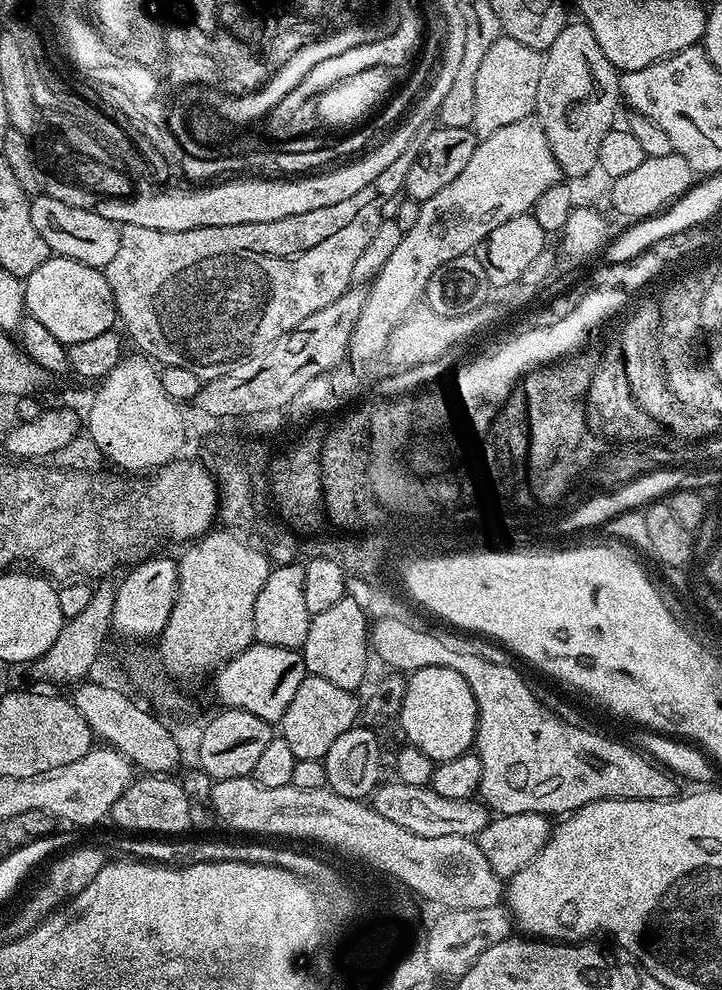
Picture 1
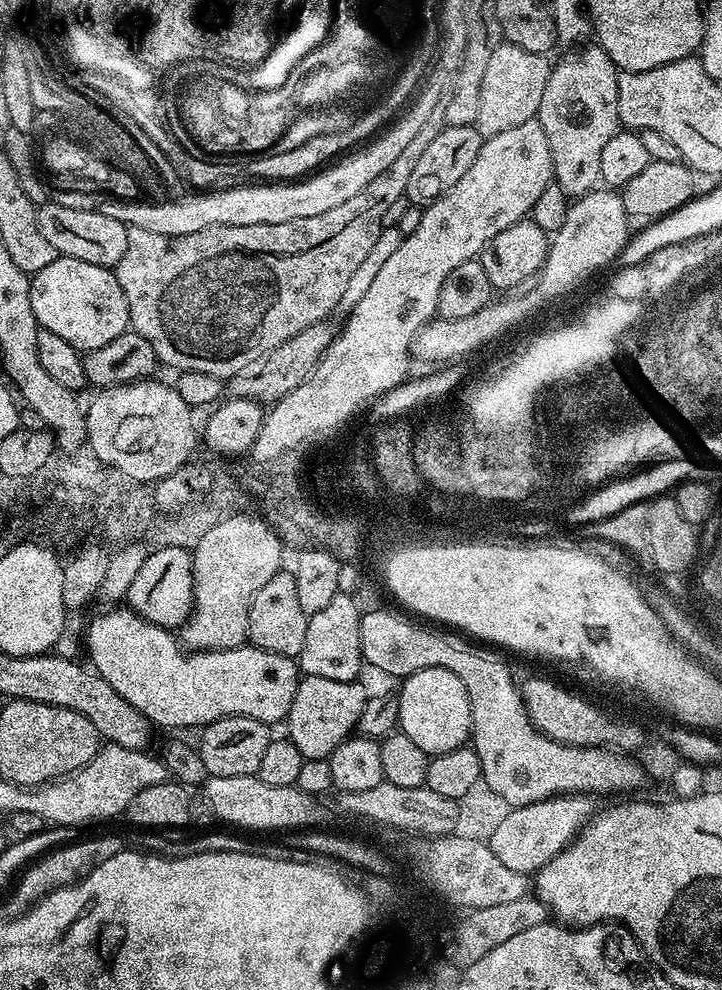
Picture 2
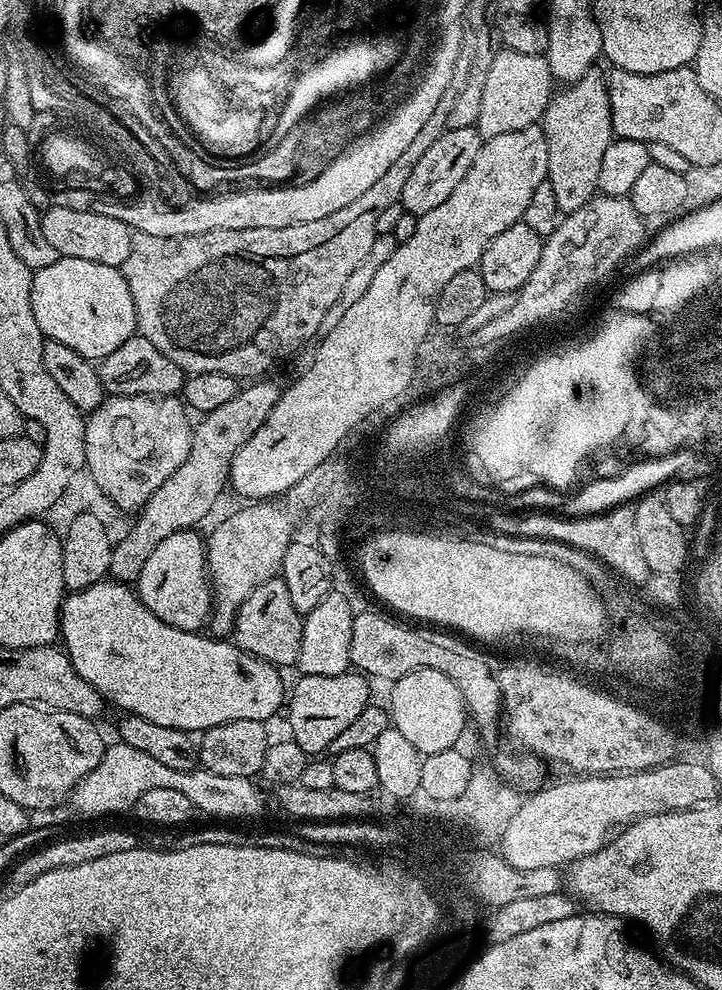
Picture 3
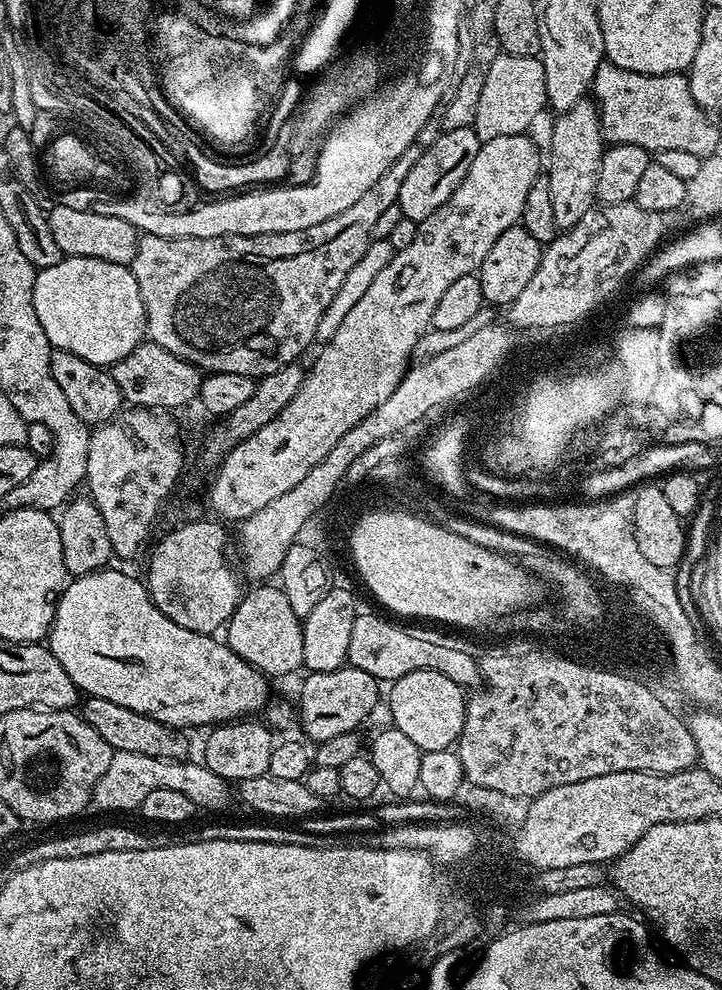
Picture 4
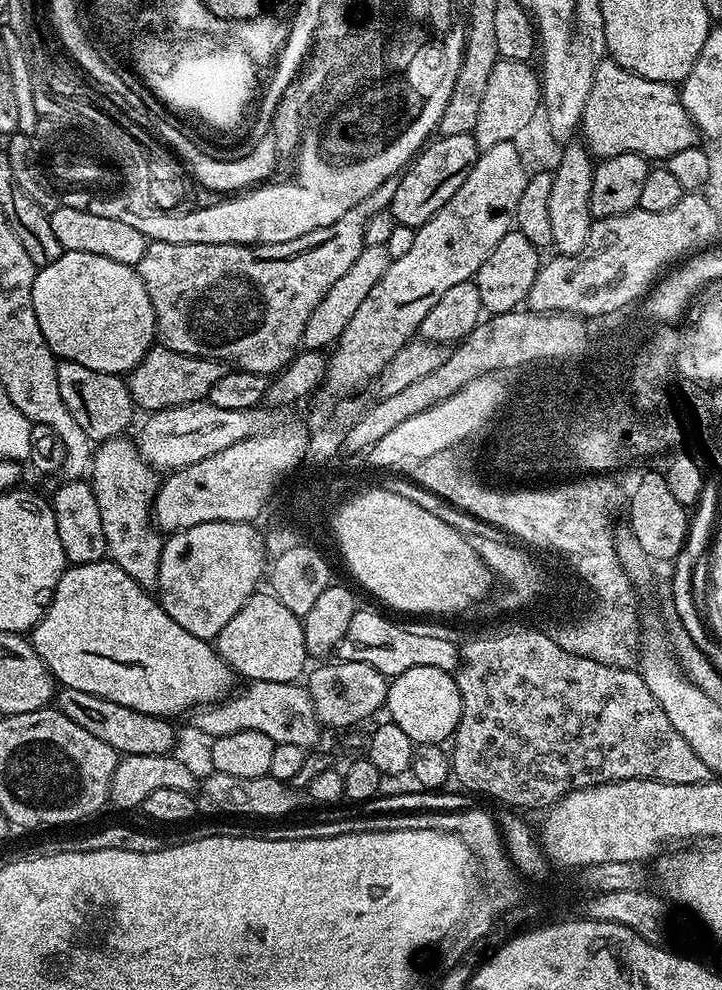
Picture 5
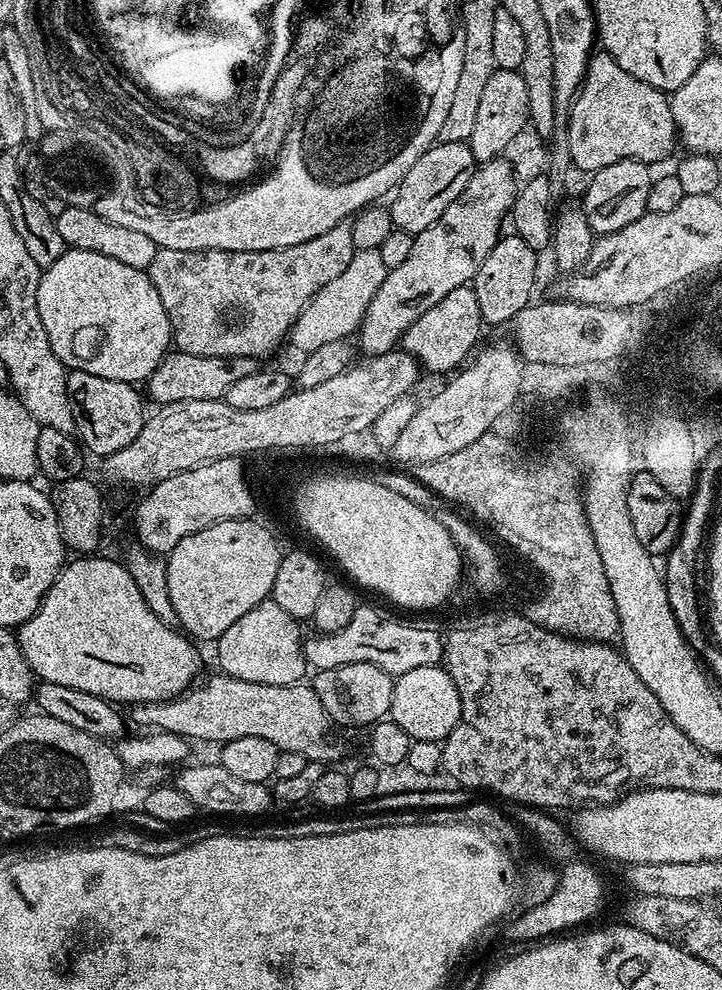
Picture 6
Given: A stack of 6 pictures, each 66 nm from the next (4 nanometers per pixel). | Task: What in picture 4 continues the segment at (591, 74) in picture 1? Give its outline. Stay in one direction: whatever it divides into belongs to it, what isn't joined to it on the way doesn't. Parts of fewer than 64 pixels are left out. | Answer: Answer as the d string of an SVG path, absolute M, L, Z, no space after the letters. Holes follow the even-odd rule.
M591 99L580 100L570 110L559 113L552 124L552 137L546 148L546 175L557 229L573 228L597 203L598 170L604 157L606 141L600 133L600 113Z

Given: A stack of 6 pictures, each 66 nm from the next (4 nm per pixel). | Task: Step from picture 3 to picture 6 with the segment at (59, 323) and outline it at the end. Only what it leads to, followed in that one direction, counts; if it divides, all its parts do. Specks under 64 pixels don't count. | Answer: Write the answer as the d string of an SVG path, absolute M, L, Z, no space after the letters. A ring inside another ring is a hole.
M68 248L49 268L43 269L38 282L38 318L42 318L42 326L46 326L46 338L50 338L50 346L54 354L63 362L65 369L86 374L98 374L98 378L110 378L114 382L126 382L127 384L139 385L147 381L148 376L163 362L173 347L172 327L170 318L166 314L166 306L162 306L162 298L158 298L158 290L154 290L154 282L148 277L143 268L126 266L117 262L106 254L94 254L94 250L78 250Z

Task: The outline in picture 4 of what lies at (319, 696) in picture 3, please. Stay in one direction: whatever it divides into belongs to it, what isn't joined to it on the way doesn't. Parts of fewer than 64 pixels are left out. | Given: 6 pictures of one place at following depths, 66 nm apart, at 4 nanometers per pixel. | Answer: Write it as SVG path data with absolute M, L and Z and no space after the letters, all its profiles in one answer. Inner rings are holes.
M345 666L329 672L308 672L305 677L300 684L298 720L300 716L300 728L305 732L303 735L309 741L314 740L312 742L321 742L357 731L361 727L359 724L375 710L376 703L379 700L381 703L382 700L381 681L366 674L366 670Z

